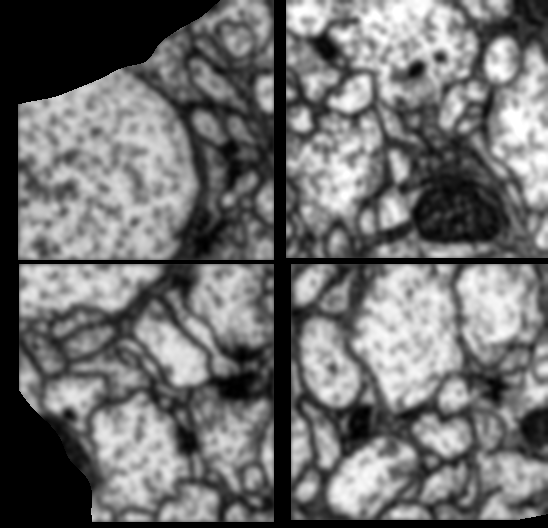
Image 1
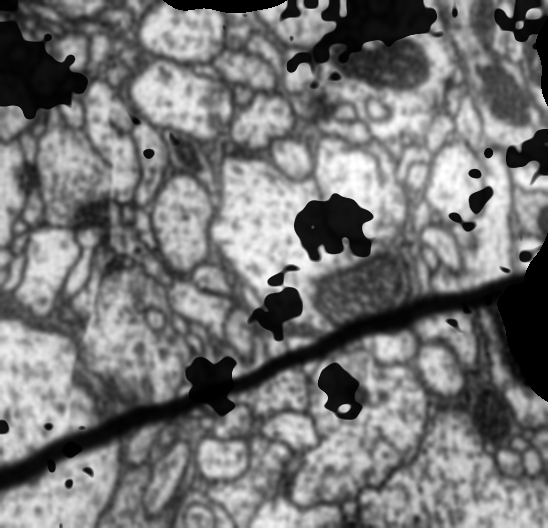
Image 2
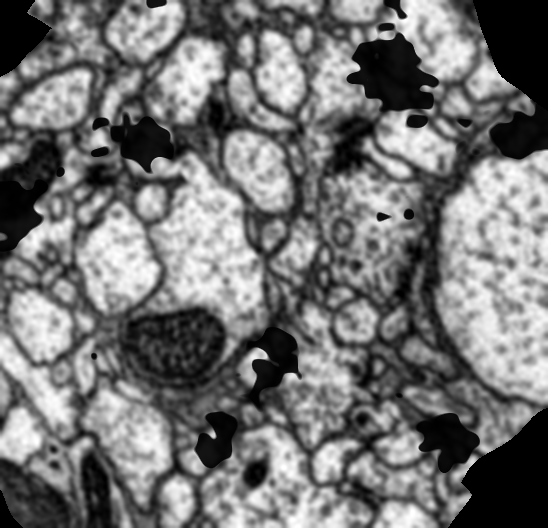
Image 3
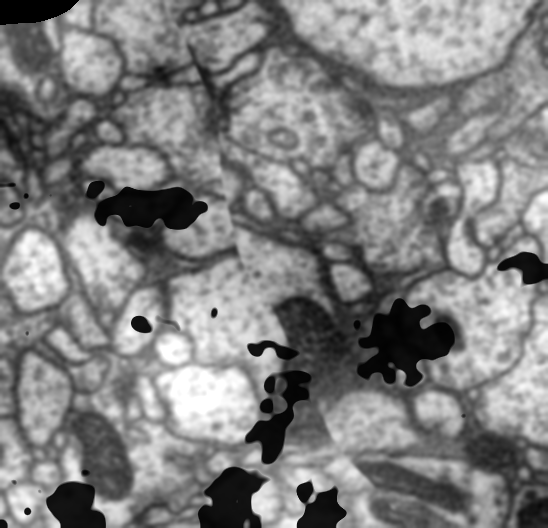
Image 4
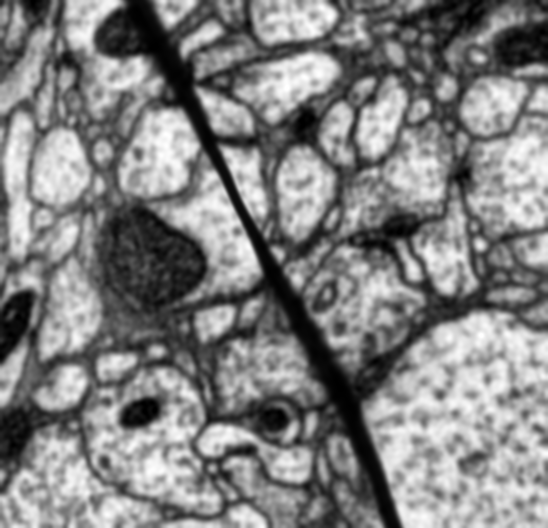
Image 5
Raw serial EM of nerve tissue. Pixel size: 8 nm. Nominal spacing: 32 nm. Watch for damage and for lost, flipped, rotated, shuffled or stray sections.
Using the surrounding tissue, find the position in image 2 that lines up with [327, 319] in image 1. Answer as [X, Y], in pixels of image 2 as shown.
[195, 264]

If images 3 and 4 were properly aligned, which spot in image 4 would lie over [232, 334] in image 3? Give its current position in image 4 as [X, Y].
[309, 291]

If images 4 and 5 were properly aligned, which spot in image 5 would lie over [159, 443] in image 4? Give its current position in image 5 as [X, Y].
[140, 90]

